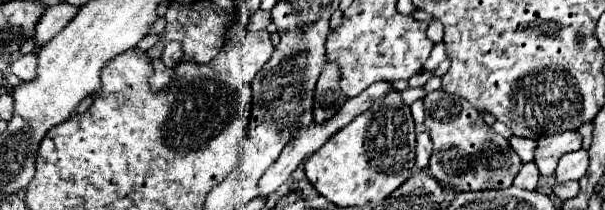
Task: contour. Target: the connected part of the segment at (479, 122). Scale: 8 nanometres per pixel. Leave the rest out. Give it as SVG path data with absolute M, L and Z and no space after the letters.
M431 91L423 99L425 103L425 127L429 129L431 141L433 141L433 155L429 161L429 173L447 189L453 191L483 191L483 189L505 189L513 185L515 175L521 169L519 155L509 147L509 141L497 135L481 117L481 113L467 101L459 97L451 97L447 91Z

